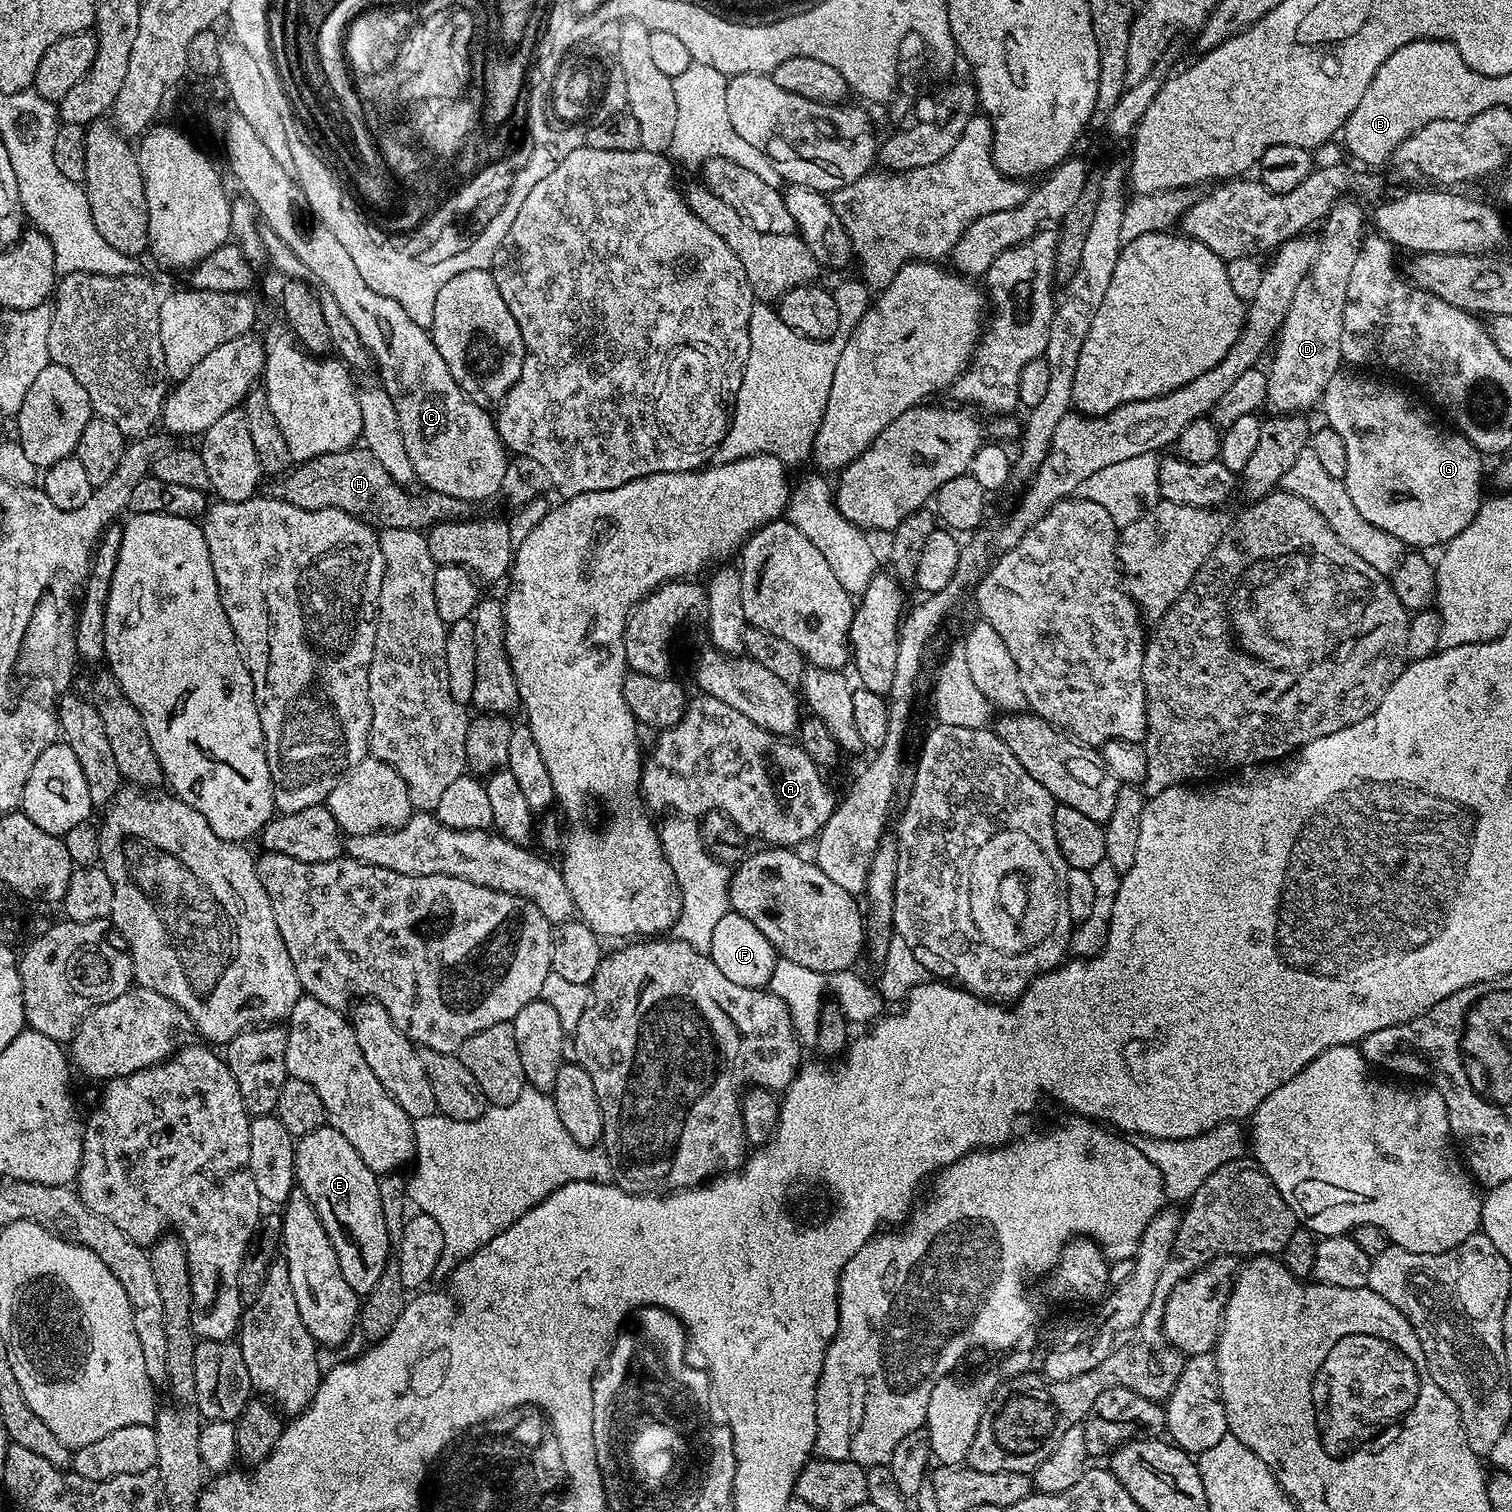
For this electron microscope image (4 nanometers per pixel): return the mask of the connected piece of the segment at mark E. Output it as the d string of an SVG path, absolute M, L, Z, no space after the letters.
M325 1126L296 1140L296 1182L299 1191L304 1192L318 1210L322 1226L326 1226L326 1232L330 1234L330 1240L338 1254L338 1262L342 1266L342 1278L350 1282L350 1290L354 1290L357 1296L367 1297L390 1267L388 1255L391 1252L393 1255L394 1252L392 1236L386 1228L386 1218L382 1210L377 1173L372 1172L366 1162L362 1162L358 1150L354 1150L354 1146L346 1142L346 1138L337 1128Z

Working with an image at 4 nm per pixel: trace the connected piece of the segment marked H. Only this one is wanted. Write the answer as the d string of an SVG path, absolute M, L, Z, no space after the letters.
M353 446L340 453L323 453L305 459L305 464L297 463L292 471L279 481L275 495L290 506L298 506L302 510L342 510L346 514L356 516L365 524L379 526L384 530L417 530L431 529L434 524L451 520L471 520L477 515L477 505L470 500L454 498L450 494L442 494L431 490L421 490L417 496L411 496L407 487L401 487L390 474L384 472L382 462L365 446Z

